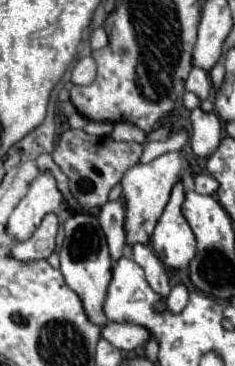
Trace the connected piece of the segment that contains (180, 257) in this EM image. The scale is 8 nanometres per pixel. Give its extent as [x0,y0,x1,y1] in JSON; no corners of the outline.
[150,182,195,268]

